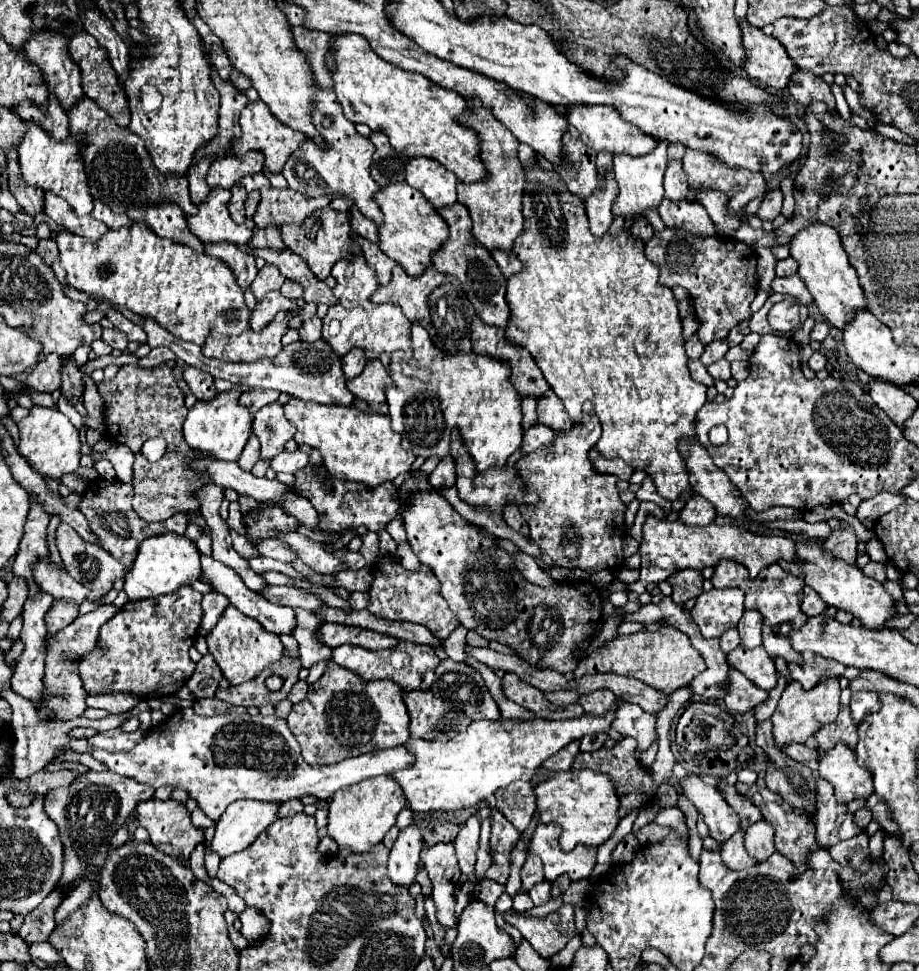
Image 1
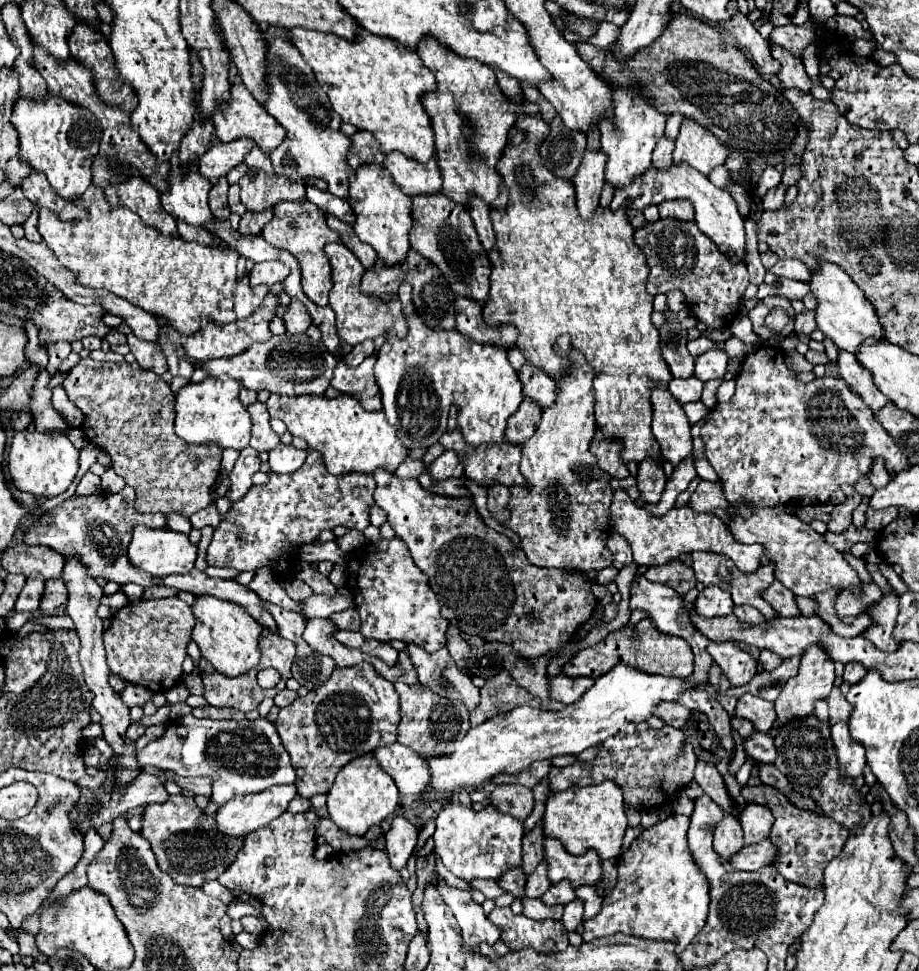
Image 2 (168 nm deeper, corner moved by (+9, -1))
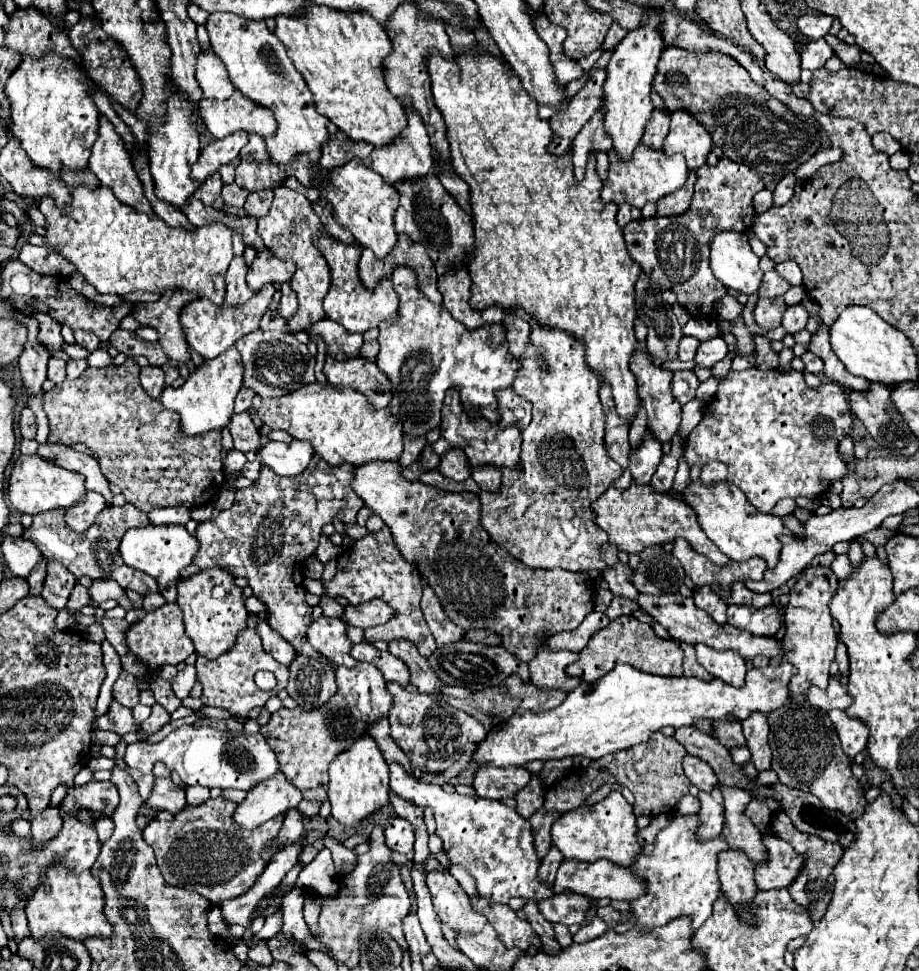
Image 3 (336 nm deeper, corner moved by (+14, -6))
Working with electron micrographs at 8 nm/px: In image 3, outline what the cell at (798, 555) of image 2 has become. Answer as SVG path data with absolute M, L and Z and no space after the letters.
M690 479L688 487L680 493L682 501L692 507L700 519L700 527L706 537L732 561L746 561L750 557L762 557L770 567L776 567L782 543L778 541L778 533L790 533L782 517L764 515L756 511L748 501L746 495L732 483L714 483L712 487L700 483L700 479Z

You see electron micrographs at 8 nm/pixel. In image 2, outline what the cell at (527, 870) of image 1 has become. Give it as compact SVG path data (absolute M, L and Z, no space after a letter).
M537 822L535 828L523 838L523 862L521 862L521 870L527 876L543 860L543 838L545 836L543 836L543 830L541 830L541 822Z

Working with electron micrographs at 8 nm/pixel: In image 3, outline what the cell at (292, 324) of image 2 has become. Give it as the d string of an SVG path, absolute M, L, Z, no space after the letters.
M284 283L284 285L280 287L280 291L282 291L282 297L280 297L280 303L278 303L278 313L280 313L284 319L290 319L290 317L296 313L296 309L298 309L296 293L292 291L290 283Z

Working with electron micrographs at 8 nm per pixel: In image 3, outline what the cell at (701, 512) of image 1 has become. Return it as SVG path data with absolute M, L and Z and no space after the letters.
M712 461L712 463L706 463L702 467L702 481L706 485L712 485L712 483L718 483L718 481L724 481L726 479L726 473L728 473L728 467L724 467L724 463L720 461Z

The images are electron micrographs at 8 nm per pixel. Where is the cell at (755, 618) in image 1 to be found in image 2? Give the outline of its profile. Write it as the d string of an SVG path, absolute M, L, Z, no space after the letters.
M745 604L745 606L735 606L733 614L735 614L737 620L743 622L743 624L761 624L761 622L765 622L765 616L763 616L757 608L747 606L747 604Z

